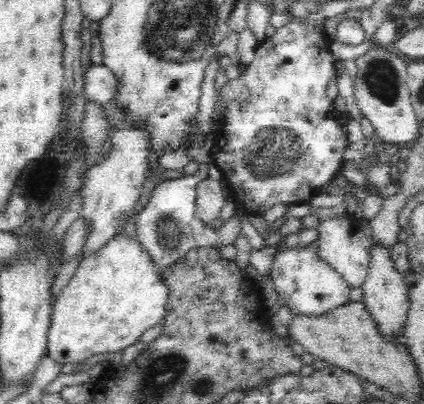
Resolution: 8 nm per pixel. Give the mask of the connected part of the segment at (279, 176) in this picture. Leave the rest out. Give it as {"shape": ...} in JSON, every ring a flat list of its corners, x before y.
{"shape":[[300,20,288,21,288,23,278,29,271,38,266,37,262,43,258,43,254,51,254,61,247,65,244,73,234,81,227,82,218,97,226,101,226,111,222,113,223,117,218,122,221,129,220,139,212,148,212,159,215,165,219,168,222,173,223,181,227,186,227,189,238,205,238,210,242,210,244,213,261,215,266,212,269,208,278,204,286,206,295,205,298,203,309,203,312,197,326,188,328,182,330,182,335,176,340,174,341,168,344,162,344,153,346,148,344,145,344,124,341,119,341,114,335,112,334,100,328,96,328,82,336,74,334,66,335,60,329,50,329,42,323,38,322,30,306,30]]}

